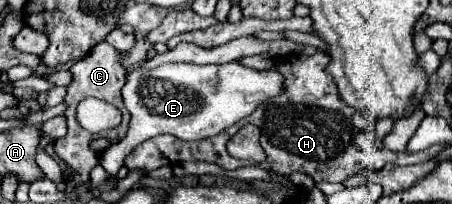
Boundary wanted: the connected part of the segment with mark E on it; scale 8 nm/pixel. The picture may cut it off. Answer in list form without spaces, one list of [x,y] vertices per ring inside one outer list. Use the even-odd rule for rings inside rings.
[[[164,63],[156,69],[146,69],[138,65],[126,75],[126,83],[122,87],[124,105],[132,115],[130,129],[122,141],[104,151],[100,165],[110,177],[114,177],[124,165],[124,157],[136,145],[140,145],[140,141],[146,141],[160,133],[170,133],[182,141],[200,141],[206,137],[214,137],[252,113],[256,105],[280,93],[282,81],[284,79],[280,79],[280,75],[272,69],[256,71],[238,63]]]

